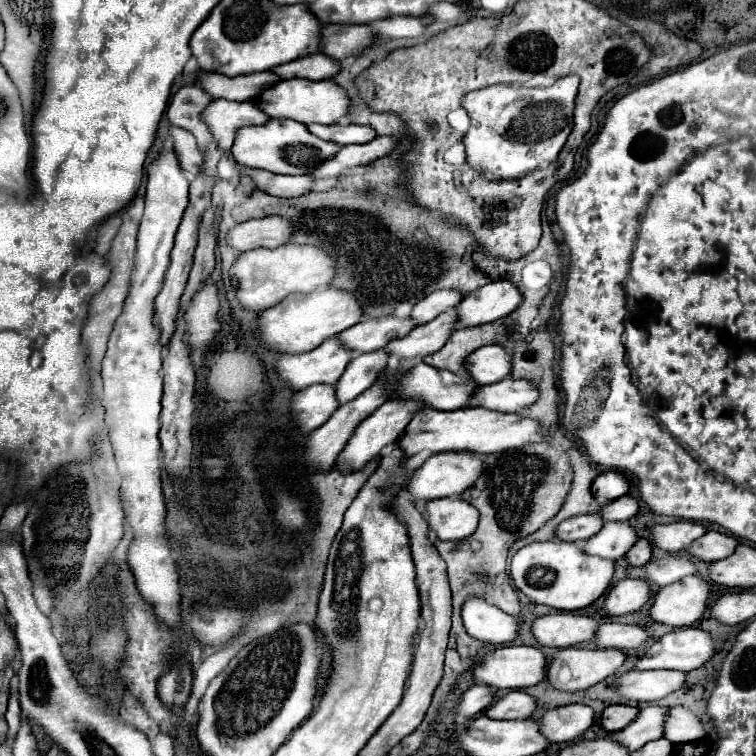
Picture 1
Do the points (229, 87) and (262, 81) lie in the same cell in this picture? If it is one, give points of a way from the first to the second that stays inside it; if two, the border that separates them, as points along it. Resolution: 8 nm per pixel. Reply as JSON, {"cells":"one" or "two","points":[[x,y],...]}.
{"cells":"one","points":[[246,82]]}

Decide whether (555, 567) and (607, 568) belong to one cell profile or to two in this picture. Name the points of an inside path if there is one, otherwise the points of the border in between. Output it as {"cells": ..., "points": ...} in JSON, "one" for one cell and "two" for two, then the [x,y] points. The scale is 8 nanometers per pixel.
{"cells":"one","points":[[558,566],[575,577]]}

